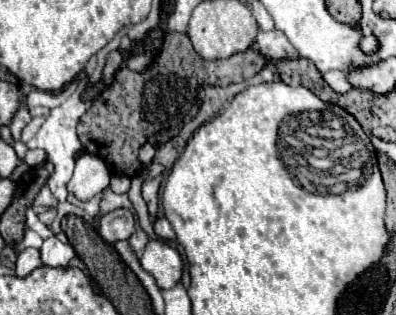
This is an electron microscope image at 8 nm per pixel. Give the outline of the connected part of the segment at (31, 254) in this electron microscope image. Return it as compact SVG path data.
M24 249L22 253L18 253L16 277L26 277L26 275L30 275L36 267L42 267L40 249Z

